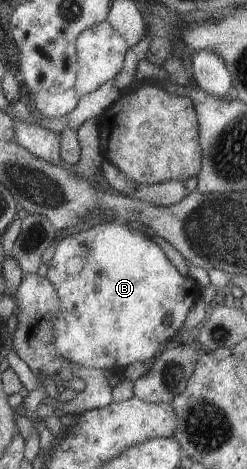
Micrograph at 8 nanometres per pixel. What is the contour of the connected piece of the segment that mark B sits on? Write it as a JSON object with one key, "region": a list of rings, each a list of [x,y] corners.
{"region":[[[115,220],[57,241],[47,270],[48,280],[57,290],[62,305],[54,320],[56,352],[84,369],[116,371],[135,361],[151,362],[161,343],[171,339],[181,327],[199,296],[197,284],[189,276],[181,276],[153,240]]]}

